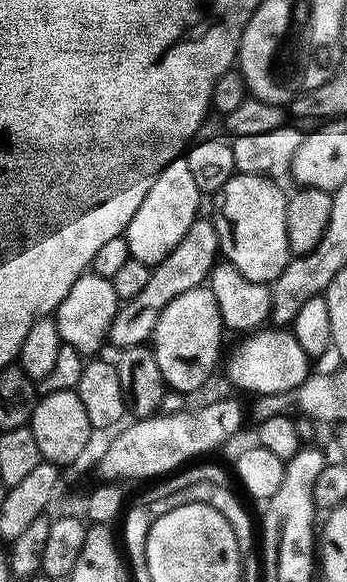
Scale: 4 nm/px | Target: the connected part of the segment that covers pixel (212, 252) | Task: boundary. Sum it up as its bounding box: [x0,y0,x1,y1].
[105,219,219,350]

